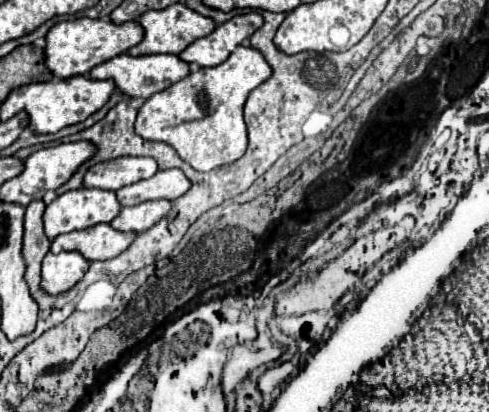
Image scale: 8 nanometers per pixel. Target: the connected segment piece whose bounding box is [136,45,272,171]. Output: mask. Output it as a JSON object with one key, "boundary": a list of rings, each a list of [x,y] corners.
{"boundary":[[[238,45],[224,63],[216,67],[196,67],[182,81],[148,97],[138,111],[136,133],[148,141],[172,145],[196,171],[212,171],[234,163],[244,155],[248,145],[246,123],[242,117],[244,103],[250,91],[262,85],[270,73],[272,69],[262,53]]]}

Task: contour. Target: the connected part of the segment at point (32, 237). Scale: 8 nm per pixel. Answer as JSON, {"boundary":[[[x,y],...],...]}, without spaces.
{"boundary":[[[32,201],[26,207],[24,215],[24,245],[22,245],[22,257],[26,263],[24,279],[30,287],[30,293],[40,291],[40,263],[44,255],[50,251],[50,239],[44,233],[42,225],[42,213],[46,205],[42,201]]]}

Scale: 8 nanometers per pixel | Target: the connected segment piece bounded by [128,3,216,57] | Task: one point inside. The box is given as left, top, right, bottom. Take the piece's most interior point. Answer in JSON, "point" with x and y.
{"point":[171,30]}

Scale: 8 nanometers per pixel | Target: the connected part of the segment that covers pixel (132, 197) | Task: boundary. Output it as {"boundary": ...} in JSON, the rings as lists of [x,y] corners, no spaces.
{"boundary":[[[164,169],[150,179],[118,189],[116,199],[120,205],[138,205],[150,199],[174,201],[182,197],[188,189],[190,189],[190,181],[180,169]]]}

